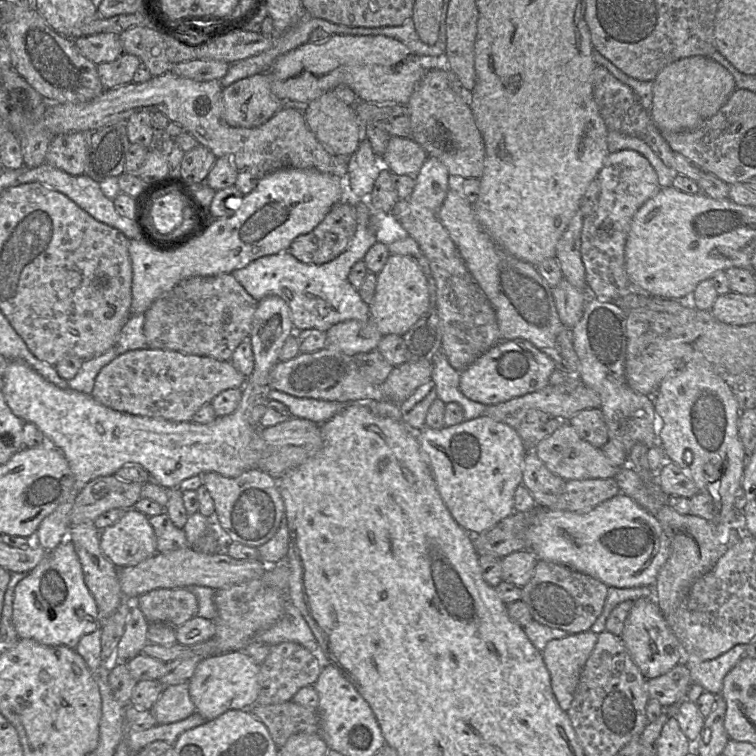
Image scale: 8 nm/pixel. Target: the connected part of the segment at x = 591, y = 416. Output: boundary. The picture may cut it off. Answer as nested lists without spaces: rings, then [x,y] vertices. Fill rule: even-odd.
[[[600,408],[582,410],[568,420],[577,434],[596,448],[602,448],[608,441],[608,431]]]

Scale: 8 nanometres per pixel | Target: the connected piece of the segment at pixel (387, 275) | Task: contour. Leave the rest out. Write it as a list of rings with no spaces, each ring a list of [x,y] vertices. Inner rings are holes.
[[[390,255],[383,269],[377,274],[377,284],[369,320],[386,336],[403,336],[429,310],[428,283],[415,259],[404,255]]]

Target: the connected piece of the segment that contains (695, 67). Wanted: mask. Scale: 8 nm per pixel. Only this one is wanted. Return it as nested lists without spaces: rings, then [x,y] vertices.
[[[692,56],[665,66],[652,81],[651,119],[660,132],[693,130],[715,115],[735,91],[731,73],[708,56]]]

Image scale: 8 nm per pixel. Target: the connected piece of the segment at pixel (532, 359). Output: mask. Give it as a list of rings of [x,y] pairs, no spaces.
[[[524,339],[498,342],[460,372],[459,389],[468,399],[486,406],[536,392],[549,385],[554,361]]]

